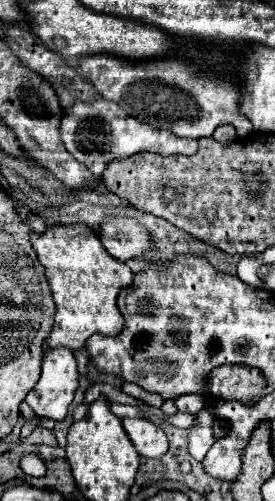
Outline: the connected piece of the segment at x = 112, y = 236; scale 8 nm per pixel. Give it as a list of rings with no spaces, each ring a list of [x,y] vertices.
[[[129,217],[103,219],[97,235],[107,253],[121,263],[139,257],[143,251],[155,249],[151,231],[139,221]]]

